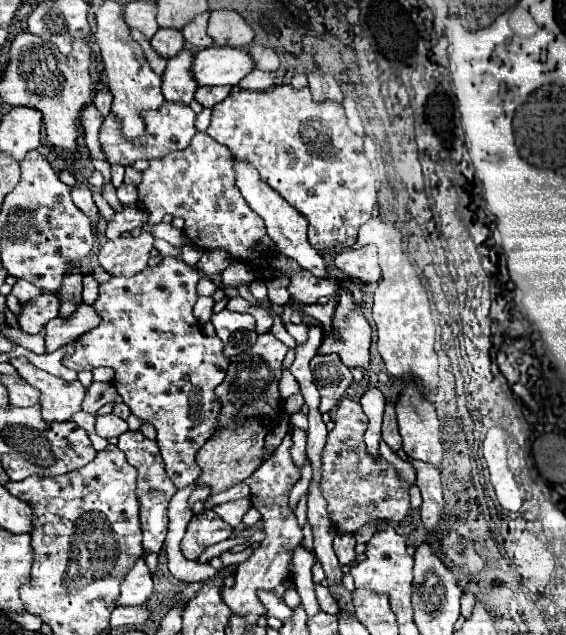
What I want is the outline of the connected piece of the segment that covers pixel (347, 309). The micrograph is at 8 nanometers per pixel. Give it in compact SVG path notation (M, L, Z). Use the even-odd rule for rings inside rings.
M338 281L338 289L336 289L334 297L336 297L338 303L336 303L336 311L332 315L332 331L324 333L322 343L318 347L318 353L322 353L322 355L324 353L336 353L344 361L344 365L348 369L360 367L366 373L368 367L370 367L370 351L368 351L368 347L370 347L372 329L370 329L370 325L368 325L368 321L366 321L366 317L362 313L362 307L356 305L356 301L352 299L352 293L348 289L344 289L340 285L340 281Z

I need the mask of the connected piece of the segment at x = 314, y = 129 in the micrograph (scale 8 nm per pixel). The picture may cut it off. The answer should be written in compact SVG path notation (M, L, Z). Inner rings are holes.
M290 85L274 87L272 93L232 89L224 101L212 107L212 121L206 133L226 145L238 161L250 163L264 183L308 219L308 241L316 251L350 249L358 239L358 229L372 217L378 197L376 177L364 157L362 137L350 131L342 105L330 101L314 103L310 89L296 91Z

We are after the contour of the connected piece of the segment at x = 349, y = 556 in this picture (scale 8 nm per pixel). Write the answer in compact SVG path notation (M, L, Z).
M336 533L333 548L341 566L350 564L356 558L356 540L353 534Z

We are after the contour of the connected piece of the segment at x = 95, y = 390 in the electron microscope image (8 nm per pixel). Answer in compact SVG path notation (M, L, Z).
M92 383L88 389L86 389L86 397L82 401L82 409L86 413L92 413L96 415L98 409L106 403L114 403L118 397L118 391L112 387L112 383Z

